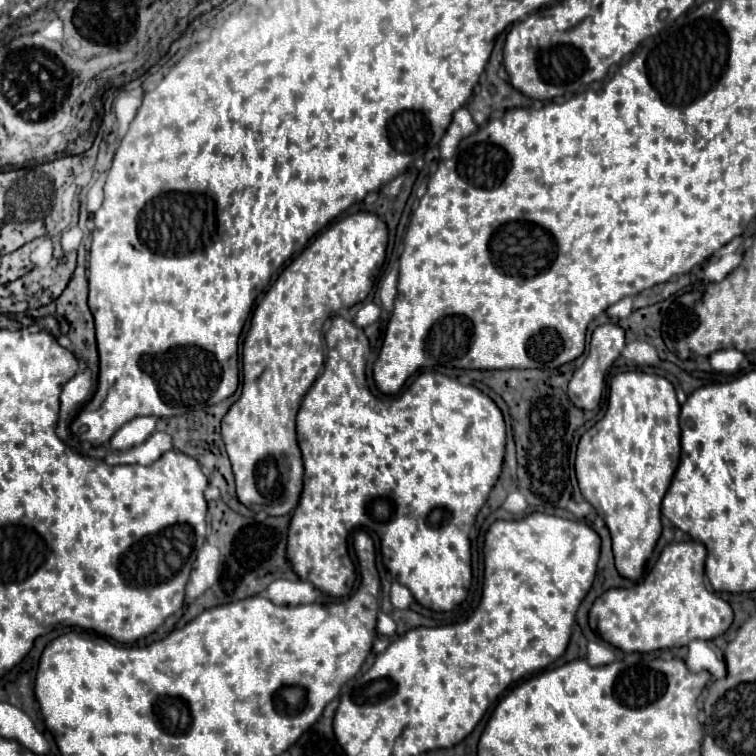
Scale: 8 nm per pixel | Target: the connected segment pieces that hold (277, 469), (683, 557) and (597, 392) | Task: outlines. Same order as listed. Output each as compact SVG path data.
M359 212L333 222L321 232L299 256L293 260L269 288L265 298L253 312L251 330L243 344L243 392L241 398L229 408L221 422L221 436L233 466L237 498L253 512L265 512L269 516L291 514L303 490L303 460L297 444L295 418L301 408L301 400L319 376L325 364L323 352L323 324L333 312L363 302L371 292L387 250L387 224L369 212Z
M697 540L667 544L659 560L655 562L653 570L647 574L643 582L635 584L633 588L607 590L601 596L603 608L599 612L599 622L597 622L597 630L601 638L623 652L655 652L663 648L687 646L695 638L711 640L725 634L733 622L733 610L725 600L721 600L719 596L715 596L705 588L705 556L707 550Z
M603 324L603 326L595 328L595 332L591 336L589 356L583 362L583 366L575 370L575 374L573 374L571 382L569 382L569 400L573 400L573 404L577 404L577 408L593 410L593 408L599 406L601 394L603 394L603 386L605 386L605 374L611 368L611 364L619 358L623 348L625 348L625 332L623 332L621 326Z

